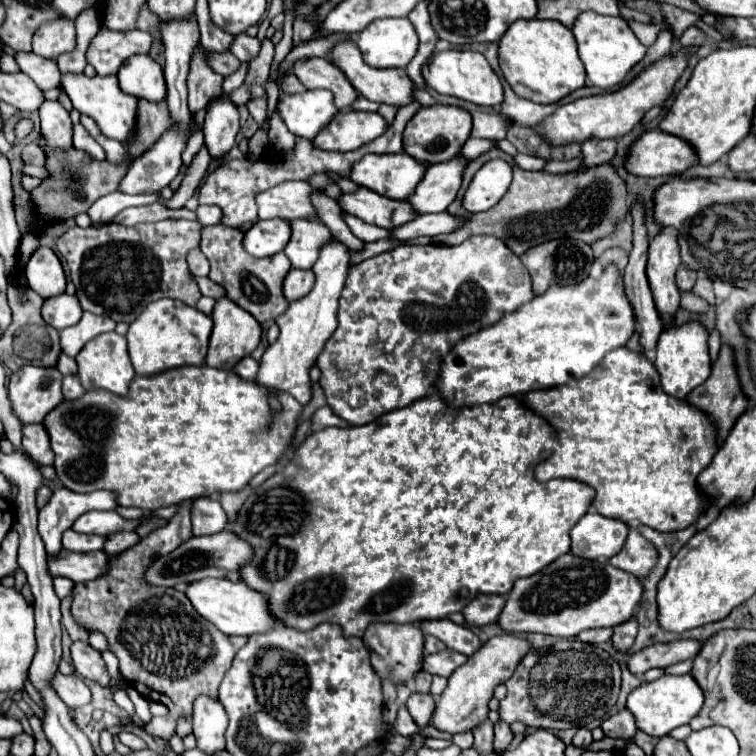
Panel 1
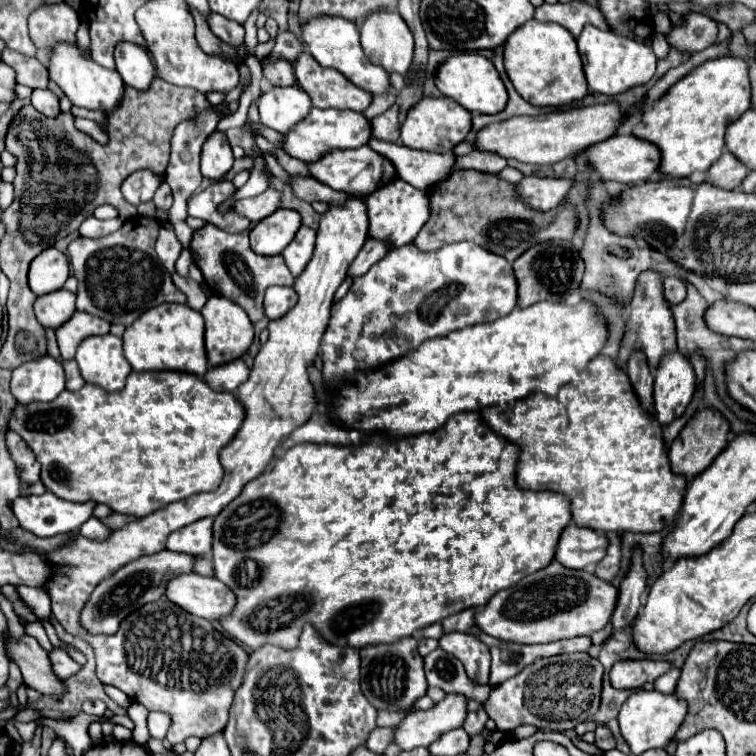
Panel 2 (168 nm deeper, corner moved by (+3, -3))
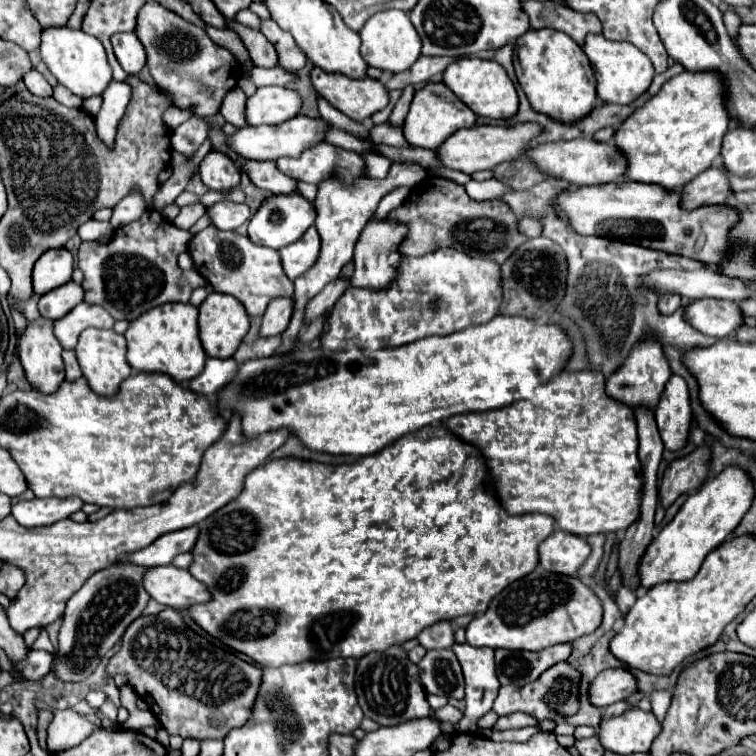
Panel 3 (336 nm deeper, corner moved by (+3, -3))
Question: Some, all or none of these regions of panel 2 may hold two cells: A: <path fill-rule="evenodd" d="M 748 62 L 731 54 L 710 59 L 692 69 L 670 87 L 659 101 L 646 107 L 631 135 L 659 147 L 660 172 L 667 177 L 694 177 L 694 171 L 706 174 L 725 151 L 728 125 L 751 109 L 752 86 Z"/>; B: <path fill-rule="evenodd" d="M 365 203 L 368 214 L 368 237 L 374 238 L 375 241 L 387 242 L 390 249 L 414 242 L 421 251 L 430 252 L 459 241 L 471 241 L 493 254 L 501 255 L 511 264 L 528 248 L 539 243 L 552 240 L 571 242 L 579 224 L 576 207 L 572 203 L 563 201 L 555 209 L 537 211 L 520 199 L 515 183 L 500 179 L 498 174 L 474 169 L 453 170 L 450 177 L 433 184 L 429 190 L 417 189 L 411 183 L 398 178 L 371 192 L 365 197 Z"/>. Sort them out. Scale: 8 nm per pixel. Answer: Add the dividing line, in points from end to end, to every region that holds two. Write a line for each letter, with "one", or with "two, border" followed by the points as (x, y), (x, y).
A: one
B: two, border (428, 190), (430, 213), (413, 241)

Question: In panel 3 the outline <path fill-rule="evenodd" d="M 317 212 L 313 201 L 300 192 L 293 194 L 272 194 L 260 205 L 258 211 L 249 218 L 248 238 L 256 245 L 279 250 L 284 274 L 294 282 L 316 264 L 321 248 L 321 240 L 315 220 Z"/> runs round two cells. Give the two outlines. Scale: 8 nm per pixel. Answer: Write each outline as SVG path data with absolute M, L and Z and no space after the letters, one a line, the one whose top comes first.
M300 192L293 194L272 194L260 205L258 211L249 218L248 238L256 245L279 250L298 241L309 227L315 226L317 212L313 201L303 197Z
M315 226L309 227L306 233L287 247L279 249L284 274L294 282L316 264L321 248L321 240Z

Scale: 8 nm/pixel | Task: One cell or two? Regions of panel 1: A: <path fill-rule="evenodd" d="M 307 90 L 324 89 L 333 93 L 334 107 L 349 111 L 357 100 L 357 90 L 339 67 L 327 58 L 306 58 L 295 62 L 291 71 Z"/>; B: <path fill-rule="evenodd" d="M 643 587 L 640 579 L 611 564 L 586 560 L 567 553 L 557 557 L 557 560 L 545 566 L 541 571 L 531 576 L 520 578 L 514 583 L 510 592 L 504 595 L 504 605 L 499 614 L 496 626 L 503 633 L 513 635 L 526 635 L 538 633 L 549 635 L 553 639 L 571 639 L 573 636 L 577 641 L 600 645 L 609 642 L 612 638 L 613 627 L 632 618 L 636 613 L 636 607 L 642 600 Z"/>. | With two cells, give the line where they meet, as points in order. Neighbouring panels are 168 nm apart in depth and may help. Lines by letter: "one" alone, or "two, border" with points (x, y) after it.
A: one
B: two, border (612, 628), (604, 626), (582, 629), (575, 636)

